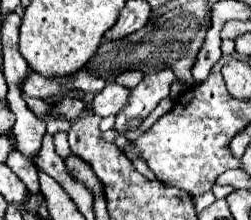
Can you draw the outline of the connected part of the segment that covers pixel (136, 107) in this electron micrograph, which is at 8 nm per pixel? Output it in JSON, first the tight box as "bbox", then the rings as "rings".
{"bbox":[115,70,175,132],"rings":[[[159,70],[153,74],[147,74],[133,90],[129,96],[129,104],[125,106],[125,110],[121,110],[121,114],[117,116],[115,122],[115,130],[117,132],[125,132],[125,122],[129,118],[147,118],[157,104],[169,96],[169,88],[175,82],[175,74],[173,70]]]}

